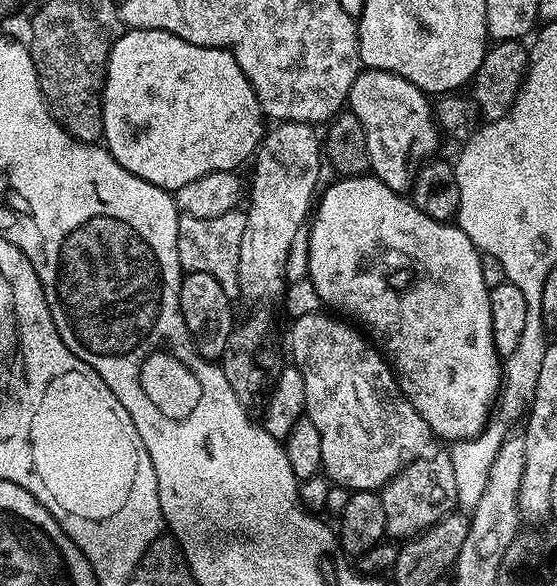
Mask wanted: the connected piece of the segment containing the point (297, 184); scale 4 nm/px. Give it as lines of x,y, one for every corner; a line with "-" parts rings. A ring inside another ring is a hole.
281,121
274,126
276,129
268,128
264,132
263,140
259,142
259,148
253,158
255,165
255,174
251,177
251,206
245,209
247,218
245,219
245,235
241,235
241,255
239,256
239,291
245,298
247,297
277,297
282,298
285,292
285,286
288,284
286,279
285,265
289,256
289,245
296,234
297,229
305,224
309,214
313,209
313,200
316,198
317,190
320,188
318,183
318,171
321,166
321,137
317,132
316,126
297,123
296,121

